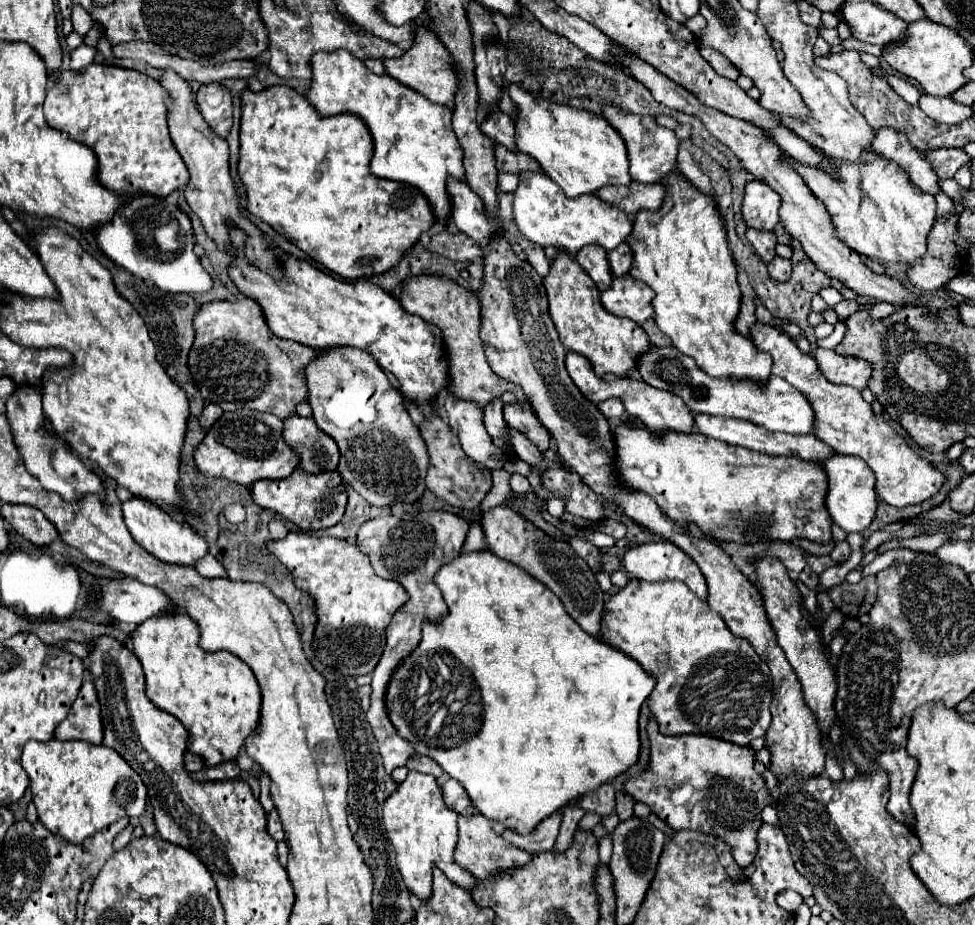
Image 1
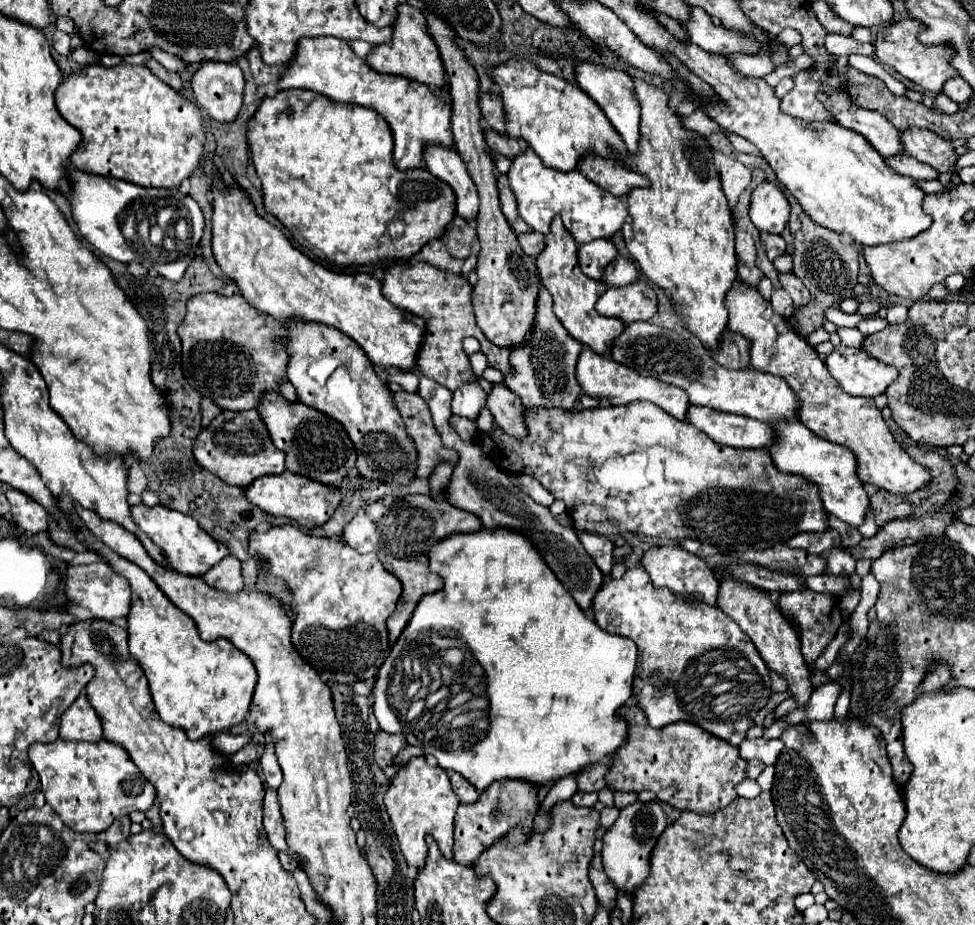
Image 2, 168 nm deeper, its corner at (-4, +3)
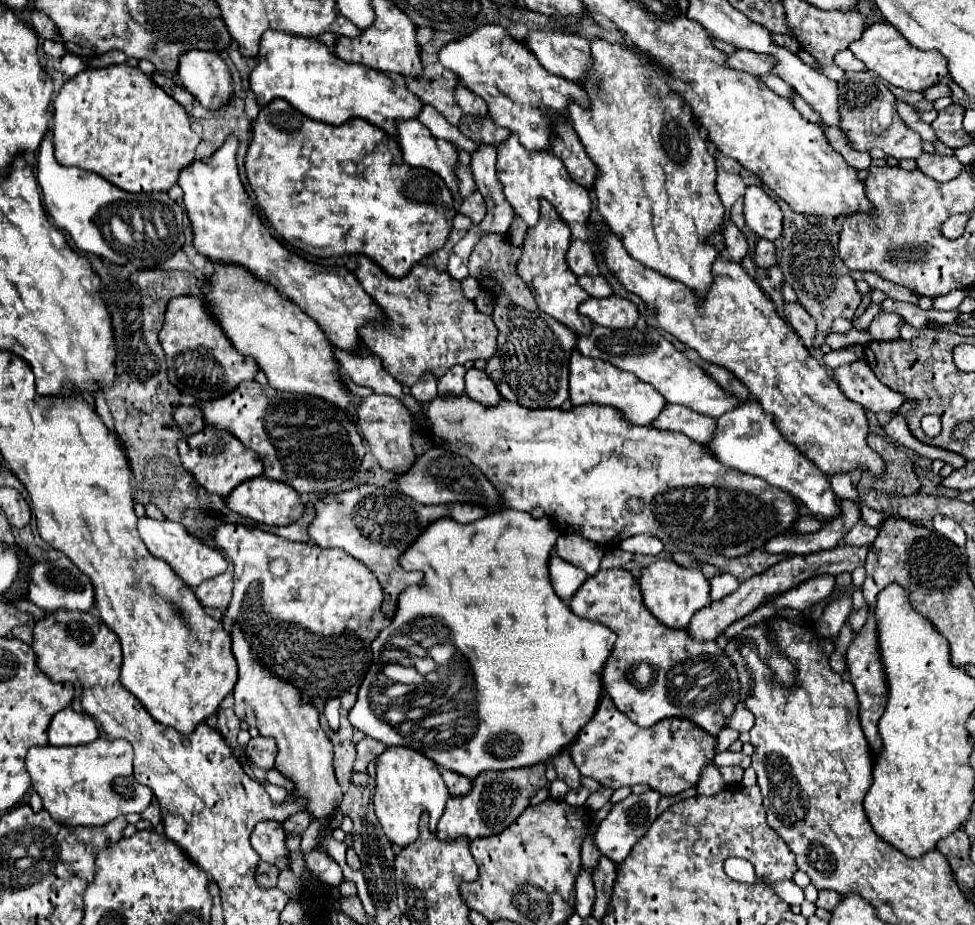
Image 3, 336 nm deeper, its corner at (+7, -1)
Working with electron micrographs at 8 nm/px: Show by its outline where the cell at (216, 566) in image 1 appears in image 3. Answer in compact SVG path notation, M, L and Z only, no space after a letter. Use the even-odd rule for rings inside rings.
M225 571L209 581L203 581L195 589L195 597L205 609L225 611L231 601L231 589L233 589L233 573Z

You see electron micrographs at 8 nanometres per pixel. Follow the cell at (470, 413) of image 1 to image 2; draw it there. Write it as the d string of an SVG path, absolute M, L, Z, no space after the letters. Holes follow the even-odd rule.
M466 383L454 391L454 397L452 397L454 415L476 421L484 405L486 405L486 393L476 383Z

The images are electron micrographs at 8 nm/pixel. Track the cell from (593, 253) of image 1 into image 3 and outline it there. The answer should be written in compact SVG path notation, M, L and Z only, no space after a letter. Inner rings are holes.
M571 241L571 247L567 251L567 265L575 275L597 275L597 261L591 251L591 245L585 241Z

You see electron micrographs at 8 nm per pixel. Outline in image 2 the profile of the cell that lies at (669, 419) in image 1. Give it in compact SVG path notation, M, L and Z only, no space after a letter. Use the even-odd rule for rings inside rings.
M582 347L582 353L580 353L578 365L576 365L576 377L586 395L606 401L608 405L628 405L630 401L650 401L680 421L684 421L688 415L688 407L690 407L688 395L680 387L660 383L656 377L640 375L640 373L628 369L626 365L620 365L604 355L592 353L592 349L588 349L588 347Z

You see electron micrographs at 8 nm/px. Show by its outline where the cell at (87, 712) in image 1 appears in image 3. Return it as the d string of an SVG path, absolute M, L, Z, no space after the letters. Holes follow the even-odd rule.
M71 707L59 711L49 725L51 745L83 745L99 737L97 723L87 713L77 713Z

